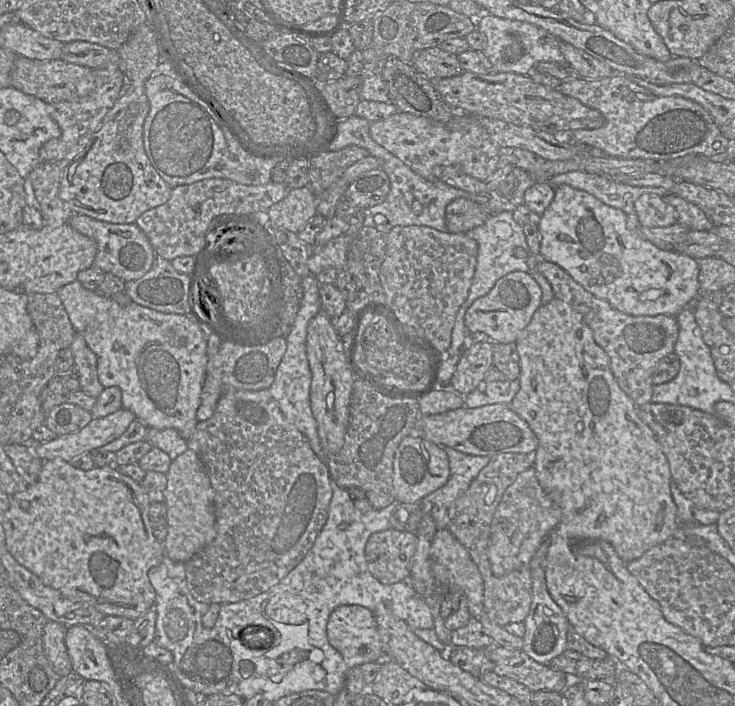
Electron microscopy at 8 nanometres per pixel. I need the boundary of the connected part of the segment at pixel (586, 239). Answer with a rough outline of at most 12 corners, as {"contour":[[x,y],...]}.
{"contour":[[569,185],[538,224],[541,259],[631,316],[700,296],[698,260]]}

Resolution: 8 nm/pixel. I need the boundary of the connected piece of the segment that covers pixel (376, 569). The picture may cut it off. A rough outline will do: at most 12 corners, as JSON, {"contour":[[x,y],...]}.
{"contour":[[414,532],[373,533],[365,547],[370,573],[383,584],[408,580]]}

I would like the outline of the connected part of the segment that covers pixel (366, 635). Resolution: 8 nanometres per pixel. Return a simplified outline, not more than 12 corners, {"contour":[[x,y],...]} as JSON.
{"contour":[[336,607],[326,632],[348,670],[385,659],[375,617]]}

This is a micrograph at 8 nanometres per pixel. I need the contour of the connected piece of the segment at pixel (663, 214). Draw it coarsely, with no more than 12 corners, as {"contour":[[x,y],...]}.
{"contour":[[645,193],[634,208],[641,226],[668,227],[676,211],[663,196]]}

